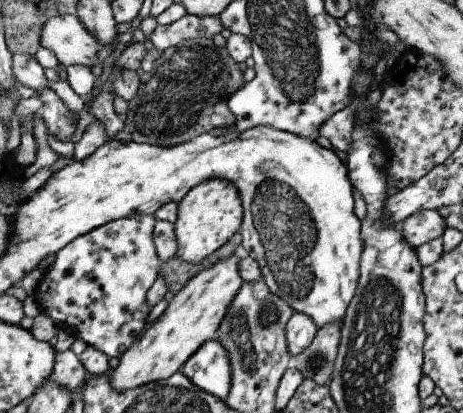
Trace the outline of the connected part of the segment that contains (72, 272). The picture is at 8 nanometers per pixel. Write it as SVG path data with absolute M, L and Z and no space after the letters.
M151 214L117 219L102 224L91 230L91 232L86 232L85 234L74 238L69 244L65 244L65 246L55 254L52 265L44 272L42 279L38 282L33 294L36 298L36 302L40 306L41 312L49 316L49 318L51 318L54 323L58 324L58 326L64 327L69 334L73 335L73 338L81 338L86 345L97 348L97 350L103 352L108 359L121 356L121 354L129 348L129 345L133 340L141 334L143 327L147 323L146 318L151 310L151 306L148 306L147 302L145 302L145 293L151 288L153 281L157 278L159 271L161 270L161 262L157 258L155 246L153 244L153 224L155 224L155 216Z

